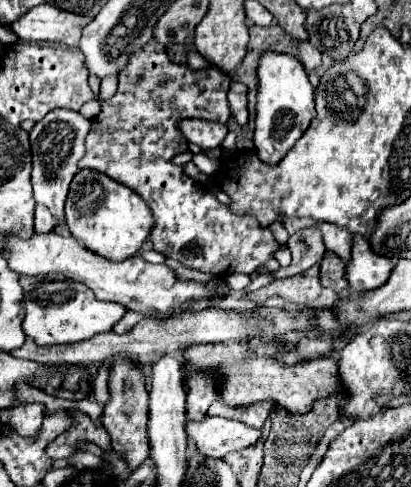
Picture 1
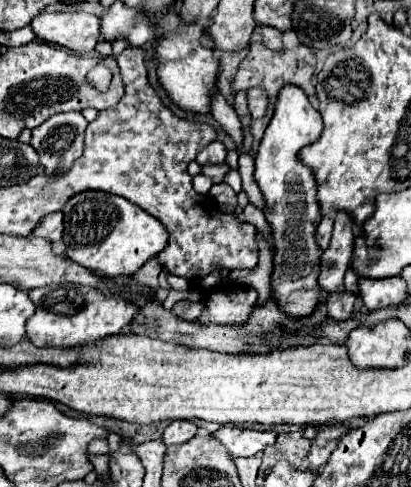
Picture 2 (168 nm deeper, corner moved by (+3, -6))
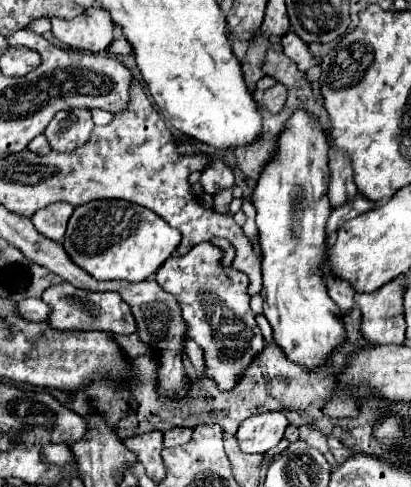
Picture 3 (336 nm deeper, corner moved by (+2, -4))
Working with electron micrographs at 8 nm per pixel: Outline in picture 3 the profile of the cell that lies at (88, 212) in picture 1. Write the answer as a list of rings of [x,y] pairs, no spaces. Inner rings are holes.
[[[94,200],[84,206],[76,206],[64,238],[64,250],[72,262],[92,278],[126,280],[132,284],[156,274],[160,264],[168,260],[178,244],[180,232],[176,228],[168,226],[168,222],[152,210],[126,200]]]

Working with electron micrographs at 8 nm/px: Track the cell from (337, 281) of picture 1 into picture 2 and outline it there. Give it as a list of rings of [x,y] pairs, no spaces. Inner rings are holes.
[[[343,290],[339,294],[327,294],[327,308],[329,308],[329,316],[333,316],[335,320],[343,320],[349,318],[355,310],[355,302],[357,296],[349,290]]]

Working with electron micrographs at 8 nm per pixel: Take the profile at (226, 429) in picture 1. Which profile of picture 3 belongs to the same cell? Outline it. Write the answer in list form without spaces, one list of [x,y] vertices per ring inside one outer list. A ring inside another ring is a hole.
[[[282,412],[256,414],[240,424],[236,440],[242,452],[266,454],[284,438],[286,426],[288,426],[288,418]]]

